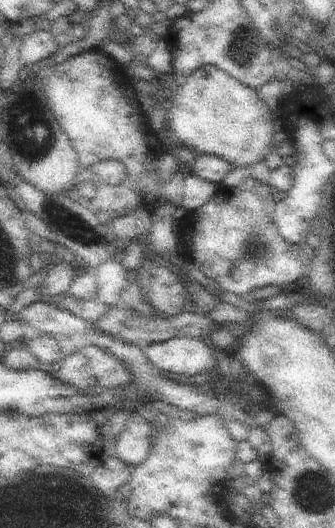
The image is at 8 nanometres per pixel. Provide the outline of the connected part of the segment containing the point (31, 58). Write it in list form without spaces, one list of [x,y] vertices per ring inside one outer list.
[[[36,28],[21,39],[21,66],[33,68],[40,60],[52,58],[60,47],[51,30],[43,31]]]

